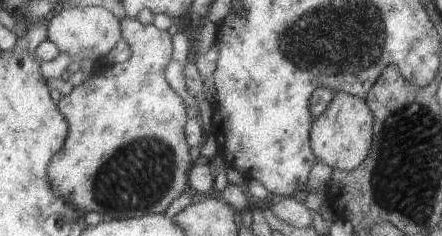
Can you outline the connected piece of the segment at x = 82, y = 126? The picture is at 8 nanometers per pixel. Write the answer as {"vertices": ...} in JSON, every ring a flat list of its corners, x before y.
{"vertices":[[125,16,119,21,120,37,129,45,131,55,124,63,107,67,104,73,91,73,81,85,57,101,57,110,67,121,68,133,61,151,53,155,46,171,47,181,57,195,85,214,93,211,105,220,163,214,175,198,189,192,188,172,193,165,184,133,188,120,186,105,167,85,163,75,177,39,152,24,141,24,136,18]]}

